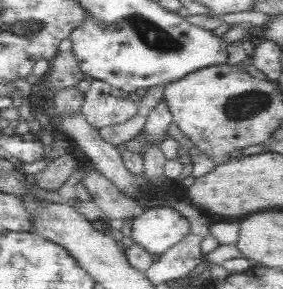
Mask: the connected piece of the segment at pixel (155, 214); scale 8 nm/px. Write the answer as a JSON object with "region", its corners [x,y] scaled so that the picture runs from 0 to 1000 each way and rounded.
{"region":[[[527,713],[470,758],[459,820],[534,879],[572,882],[671,813],[671,768],[611,716]]]}

